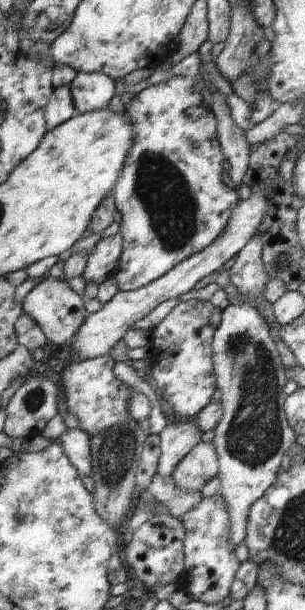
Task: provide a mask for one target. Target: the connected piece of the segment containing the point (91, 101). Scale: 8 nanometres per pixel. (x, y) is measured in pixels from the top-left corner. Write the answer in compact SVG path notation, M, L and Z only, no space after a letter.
M79 73L69 87L81 115L105 111L117 93L115 79L105 73Z

